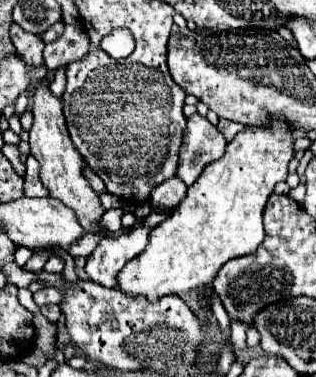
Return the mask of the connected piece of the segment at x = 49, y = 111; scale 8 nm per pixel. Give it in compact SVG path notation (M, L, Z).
M38 80L34 90L32 90L32 104L30 104L30 112L34 114L34 122L30 128L30 152L32 156L36 156L36 160L40 162L40 180L42 184L50 190L52 198L58 198L60 202L64 202L66 206L70 206L76 216L78 222L82 224L82 228L86 232L98 232L104 234L102 228L98 228L100 216L104 214L104 208L98 200L98 194L90 188L88 180L82 176L82 168L84 168L84 160L80 156L80 152L76 150L76 146L70 140L68 128L66 128L66 120L62 114L62 102L60 98L56 98L46 80Z

